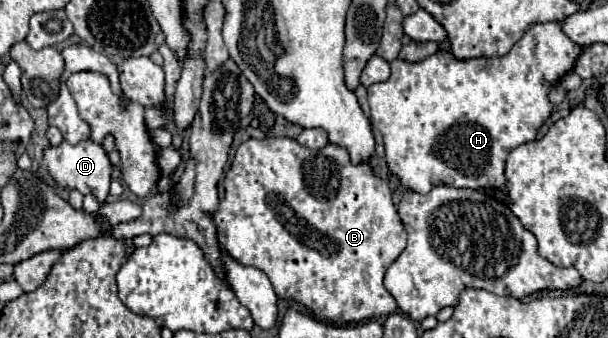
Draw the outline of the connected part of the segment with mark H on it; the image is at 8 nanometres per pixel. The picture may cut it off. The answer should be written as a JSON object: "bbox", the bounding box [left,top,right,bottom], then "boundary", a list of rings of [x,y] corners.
{"bbox":[368,21,582,193],"boundary":[[[558,21],[536,23],[504,57],[480,57],[480,59],[456,59],[450,51],[440,49],[436,55],[426,57],[420,63],[408,63],[396,59],[390,63],[392,75],[384,83],[368,87],[368,103],[372,127],[384,137],[388,167],[404,187],[416,193],[428,193],[436,185],[454,185],[470,189],[502,187],[504,161],[508,153],[532,141],[550,117],[548,89],[562,79],[574,67],[576,57],[582,53],[580,45],[574,45],[560,29]]]}

